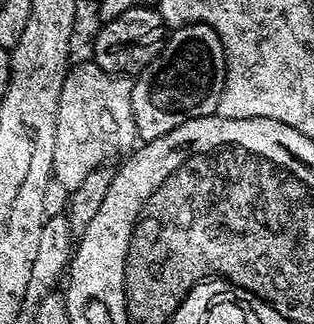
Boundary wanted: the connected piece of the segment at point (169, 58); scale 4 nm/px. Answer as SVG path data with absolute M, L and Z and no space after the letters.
M182 25L168 34L160 55L136 74L131 107L137 136L142 142L154 141L191 119L211 117L225 90L229 58L219 35L206 25Z

